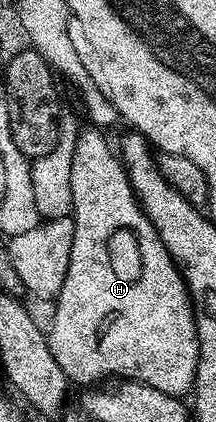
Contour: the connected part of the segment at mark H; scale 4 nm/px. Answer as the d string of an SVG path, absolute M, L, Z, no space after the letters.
M87 127L84 133L82 130L75 138L73 164L69 166L69 184L73 190L71 217L75 220L73 243L69 253L68 271L65 272L64 286L61 287L58 297L53 301L55 314L51 317L51 329L46 330L49 351L53 351L53 359L57 359L57 367L61 367L61 371L65 371L68 382L75 384L76 381L79 385L87 385L83 387L91 387L102 382L99 381L102 377L115 377L111 379L139 381L142 385L148 385L157 391L165 391L169 395L182 398L192 392L199 362L199 332L195 326L195 309L191 305L191 296L187 293L187 285L175 265L175 260L169 255L165 243L161 243L161 235L157 235L153 223L149 223L149 219L143 214L143 208L140 207L139 200L135 198L131 180L127 177L122 160L117 156L116 150L114 153L110 143L99 133L102 132L98 128Z

